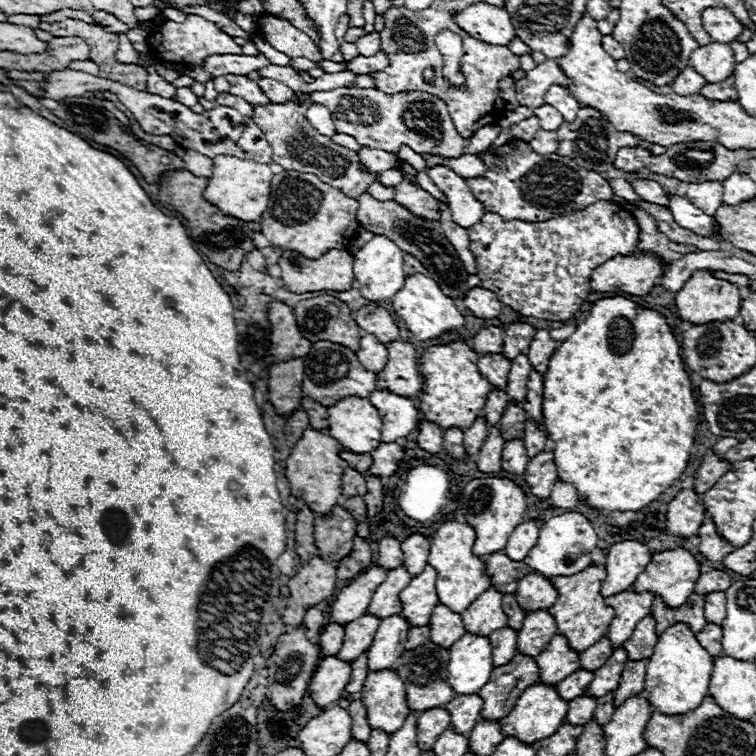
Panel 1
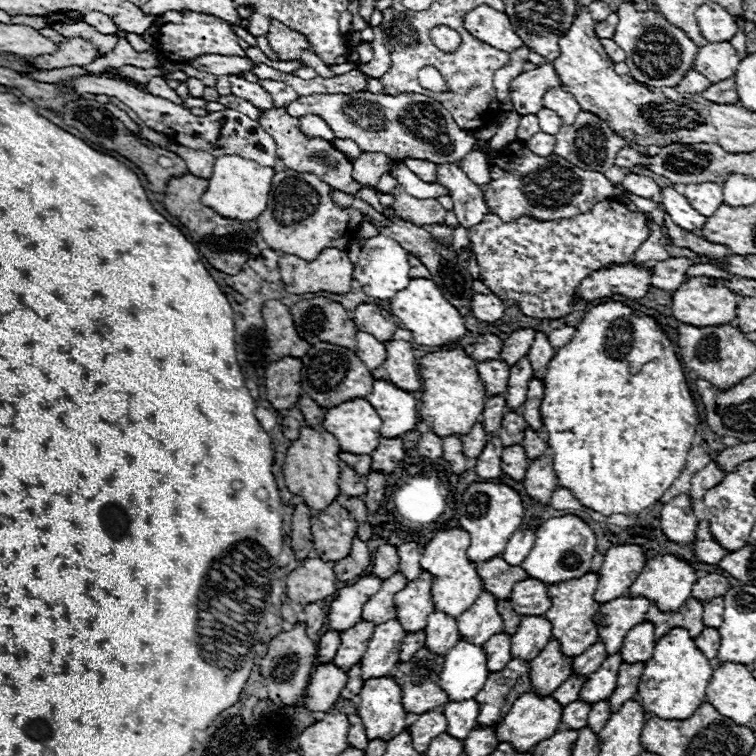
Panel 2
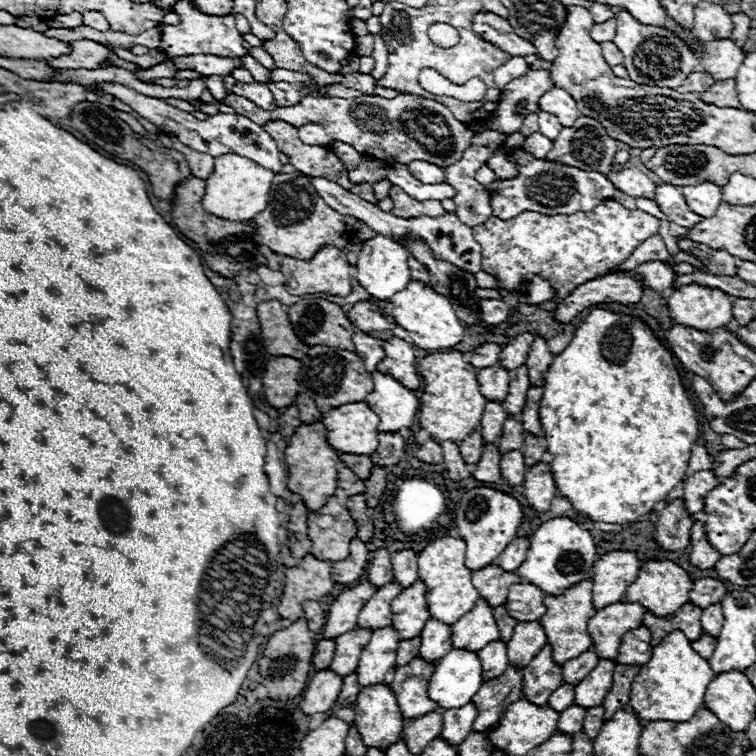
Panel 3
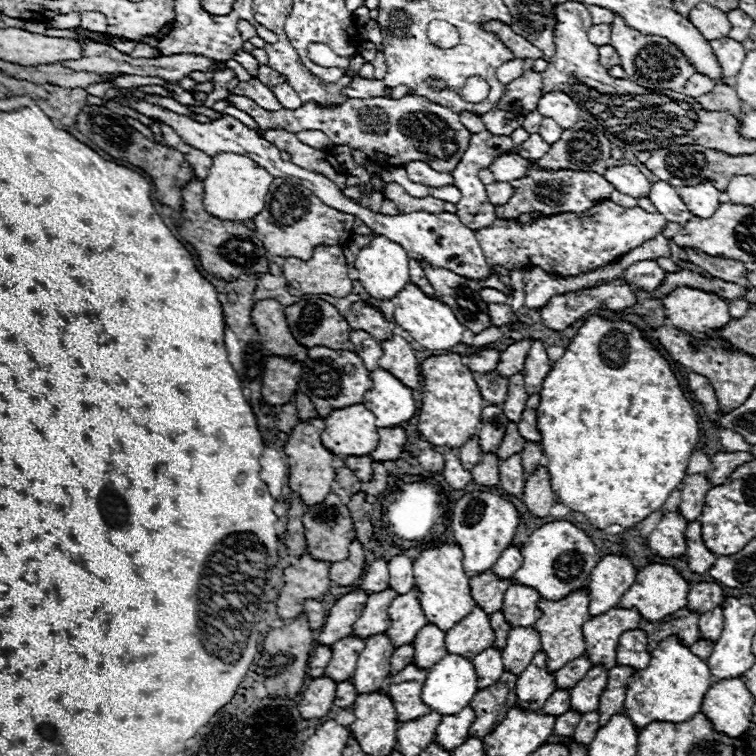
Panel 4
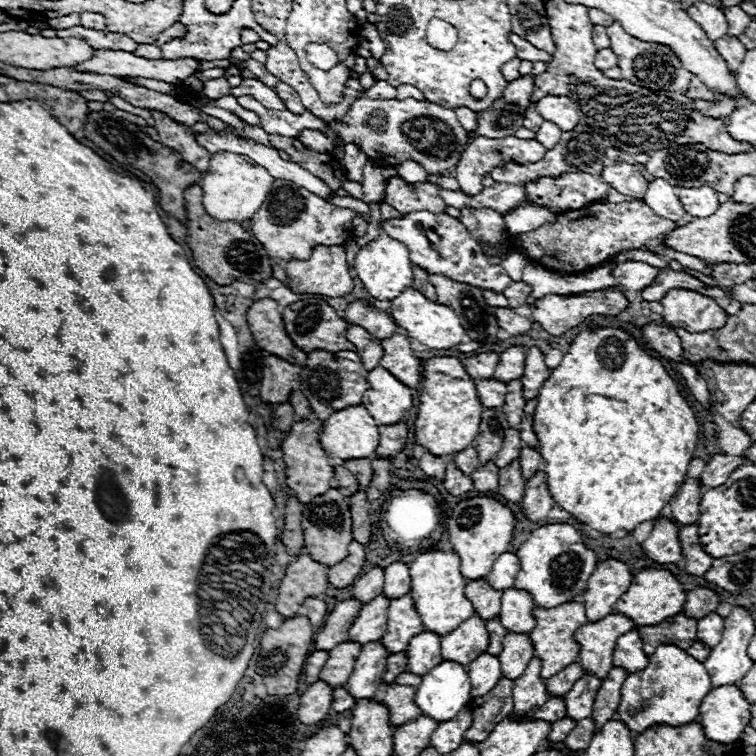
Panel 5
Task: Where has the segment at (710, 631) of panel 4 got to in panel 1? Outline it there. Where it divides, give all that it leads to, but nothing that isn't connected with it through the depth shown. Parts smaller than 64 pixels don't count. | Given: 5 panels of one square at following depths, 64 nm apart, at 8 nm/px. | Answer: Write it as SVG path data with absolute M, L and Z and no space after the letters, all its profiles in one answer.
M724 592L708 594L706 604L704 604L704 614L708 622L722 624L722 620L726 618L726 594Z

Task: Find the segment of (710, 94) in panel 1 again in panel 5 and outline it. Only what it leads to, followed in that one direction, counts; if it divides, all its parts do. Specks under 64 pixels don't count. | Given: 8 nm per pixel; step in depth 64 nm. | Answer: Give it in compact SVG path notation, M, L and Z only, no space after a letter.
M718 94L714 100L694 100L694 104L704 116L730 116L738 106L738 100Z

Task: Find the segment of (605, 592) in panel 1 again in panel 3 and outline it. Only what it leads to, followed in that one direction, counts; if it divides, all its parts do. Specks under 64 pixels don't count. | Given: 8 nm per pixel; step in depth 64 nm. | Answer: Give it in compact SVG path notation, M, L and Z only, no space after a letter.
M612 550L594 564L592 604L596 610L624 598L626 588L640 572L638 556L632 550Z

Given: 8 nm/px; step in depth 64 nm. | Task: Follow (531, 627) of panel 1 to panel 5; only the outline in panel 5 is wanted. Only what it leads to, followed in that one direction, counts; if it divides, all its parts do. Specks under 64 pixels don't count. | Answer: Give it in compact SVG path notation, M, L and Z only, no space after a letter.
M510 632L502 640L502 652L498 654L502 674L516 680L528 666L528 662L534 658L534 646L528 634L516 634Z

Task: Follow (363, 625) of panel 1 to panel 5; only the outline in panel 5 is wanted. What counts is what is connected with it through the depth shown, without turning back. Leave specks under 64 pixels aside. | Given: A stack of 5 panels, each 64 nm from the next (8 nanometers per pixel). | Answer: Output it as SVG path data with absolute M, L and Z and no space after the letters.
M342 642L338 644L338 648L332 648L330 658L326 660L320 672L320 680L328 682L332 688L344 686L348 682L350 672L354 670L354 662L360 648L362 644L354 644L354 642Z

